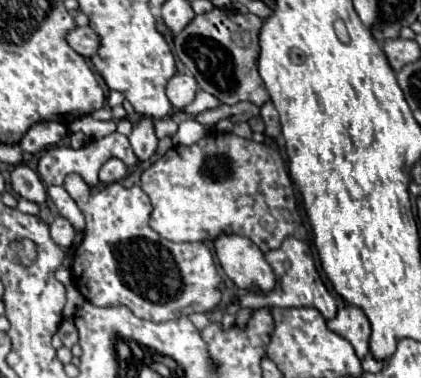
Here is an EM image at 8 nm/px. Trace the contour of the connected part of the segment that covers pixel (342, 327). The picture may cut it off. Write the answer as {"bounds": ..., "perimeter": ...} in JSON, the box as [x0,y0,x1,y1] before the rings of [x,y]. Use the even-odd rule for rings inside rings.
{"bounds":[327,304,371,358],"perimeter":[[[345,304],[339,308],[337,316],[333,320],[327,320],[329,330],[343,336],[351,346],[355,348],[355,354],[359,358],[365,358],[369,354],[369,336],[371,336],[371,324],[365,318],[363,310],[351,304]]]}

